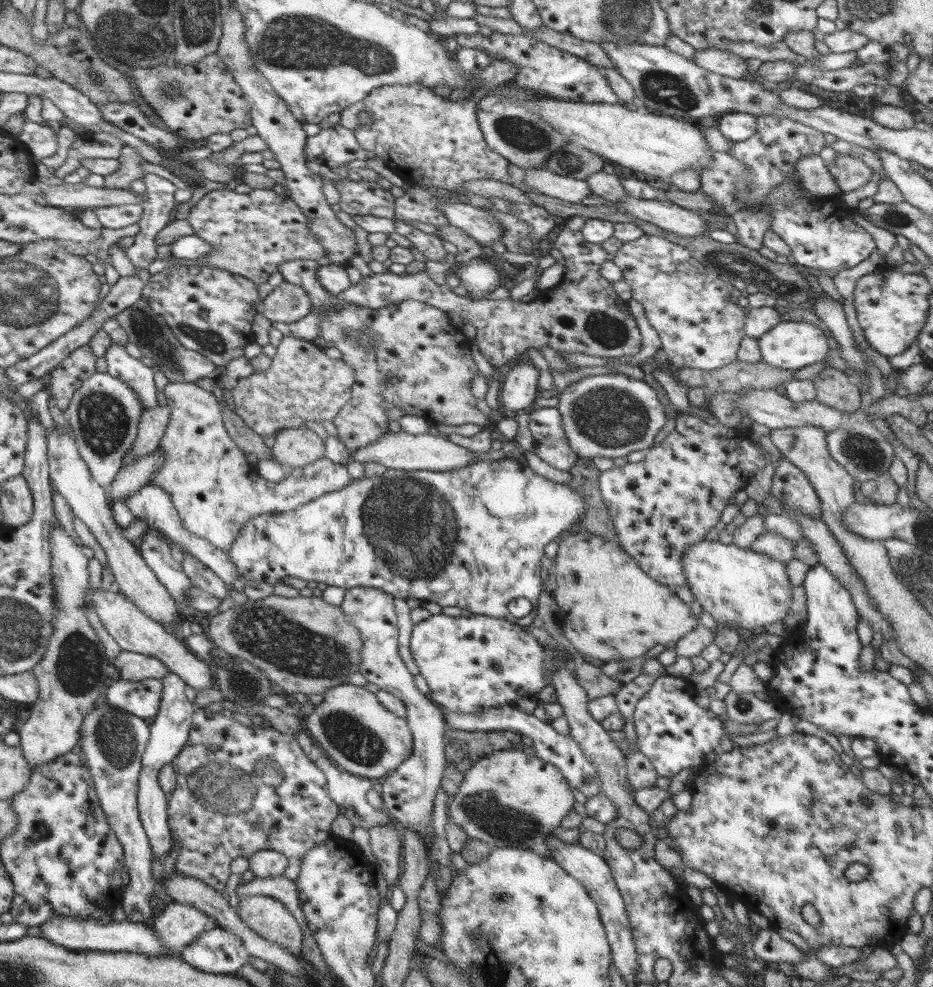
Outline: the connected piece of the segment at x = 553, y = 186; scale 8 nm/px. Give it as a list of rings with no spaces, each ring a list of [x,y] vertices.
[[[545,164],[542,167],[530,167],[529,170],[526,170],[524,185],[532,188],[536,193],[572,202],[572,204],[581,203],[586,196],[592,193],[585,180],[553,174],[547,170]]]

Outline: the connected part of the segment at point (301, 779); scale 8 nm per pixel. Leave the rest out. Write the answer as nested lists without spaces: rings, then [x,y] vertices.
[[[196,708],[188,741],[171,765],[177,779],[167,799],[167,822],[174,833],[172,846],[174,839],[180,846],[175,862],[175,872],[180,876],[196,878],[224,893],[231,874],[230,864],[238,856],[248,859],[258,850],[266,849],[300,860],[312,846],[332,837],[330,830],[339,807],[330,799],[325,774],[310,762],[292,735],[271,728],[245,726],[222,713]]]

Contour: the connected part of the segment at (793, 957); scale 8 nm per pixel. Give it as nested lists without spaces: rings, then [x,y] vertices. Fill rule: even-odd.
[[[773,926],[766,929],[757,929],[752,949],[756,958],[767,965],[780,961],[796,964],[796,962],[802,962],[807,957],[790,940],[782,938],[778,934],[777,928]]]

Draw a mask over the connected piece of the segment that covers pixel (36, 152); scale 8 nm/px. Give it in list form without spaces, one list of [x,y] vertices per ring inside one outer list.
[[[24,112],[18,113],[24,115],[24,120],[26,120],[26,122],[24,122],[24,126],[18,133],[17,138],[26,146],[26,150],[28,150],[32,159],[36,162],[41,158],[48,158],[56,154],[56,152],[58,152],[58,141],[56,141],[57,126],[53,124],[50,127],[48,127],[48,125],[42,125],[42,123],[31,121]]]

